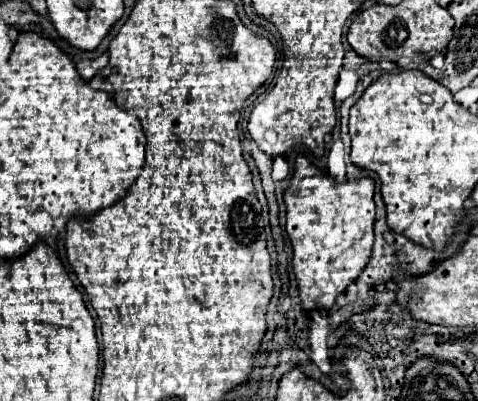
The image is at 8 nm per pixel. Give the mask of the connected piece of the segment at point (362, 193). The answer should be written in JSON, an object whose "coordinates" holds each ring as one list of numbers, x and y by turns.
{"coordinates":[[305,156,295,162,295,174,285,192,287,234,293,244,293,270,305,316,313,310,331,310,339,294,359,278,373,252,375,184,371,178,339,184,317,170]]}

